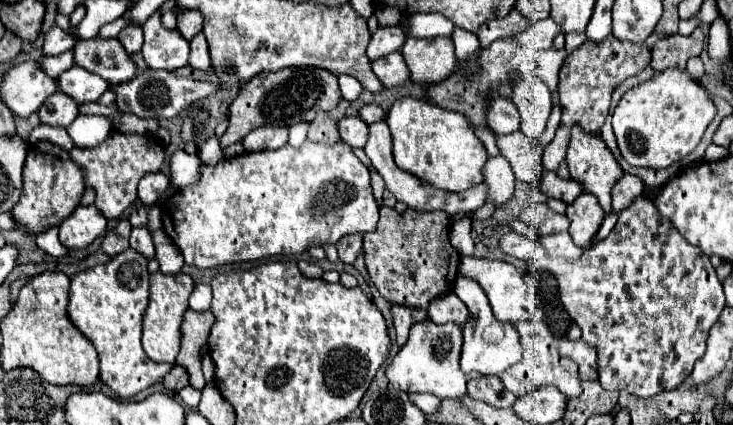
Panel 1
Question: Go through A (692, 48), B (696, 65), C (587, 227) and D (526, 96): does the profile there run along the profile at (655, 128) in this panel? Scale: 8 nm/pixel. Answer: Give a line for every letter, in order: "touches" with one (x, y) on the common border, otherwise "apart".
A: touches (671, 67)
B: touches (690, 76)
C: apart
D: apart

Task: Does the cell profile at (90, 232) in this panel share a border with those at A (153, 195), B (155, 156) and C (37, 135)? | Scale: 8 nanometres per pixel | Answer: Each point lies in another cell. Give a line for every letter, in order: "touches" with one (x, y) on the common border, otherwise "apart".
A: apart
B: touches (101, 211)
C: apart

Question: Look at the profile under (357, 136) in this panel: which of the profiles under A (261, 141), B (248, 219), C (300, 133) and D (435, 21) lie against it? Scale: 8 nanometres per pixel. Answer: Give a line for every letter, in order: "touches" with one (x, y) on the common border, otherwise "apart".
A: apart
B: touches (347, 143)
C: apart
D: apart

